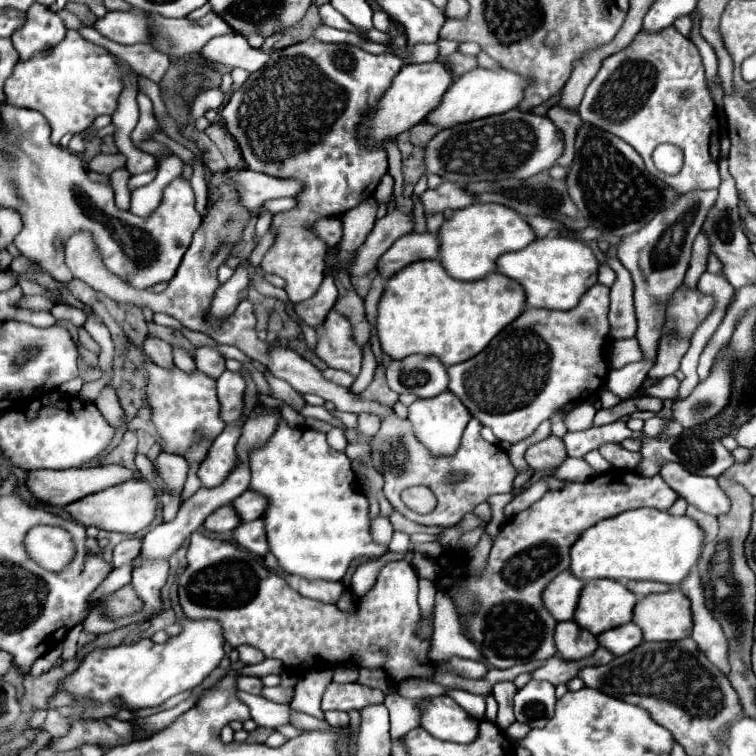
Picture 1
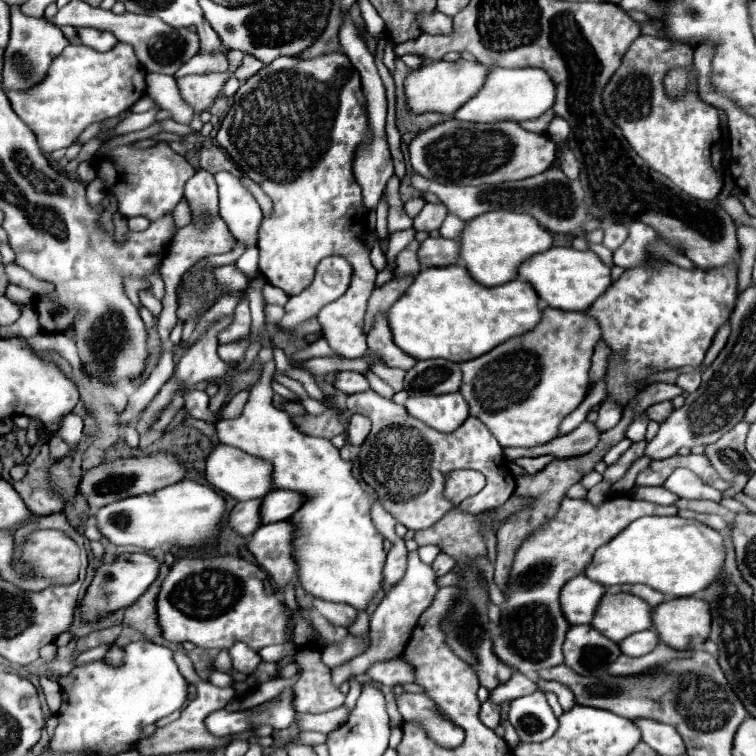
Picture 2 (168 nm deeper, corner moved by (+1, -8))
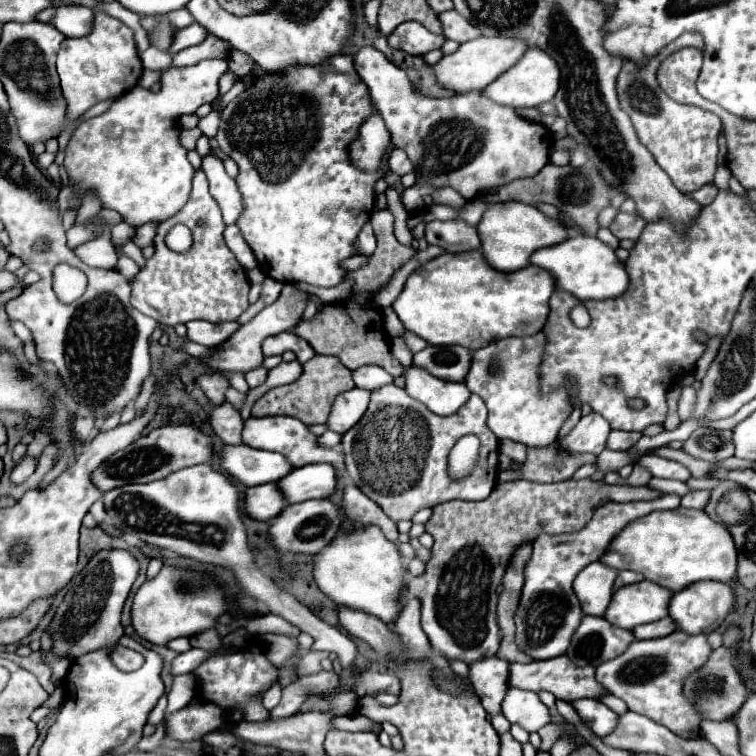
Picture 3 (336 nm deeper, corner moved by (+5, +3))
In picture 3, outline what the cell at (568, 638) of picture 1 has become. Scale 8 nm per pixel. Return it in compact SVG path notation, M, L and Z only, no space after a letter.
M586 615L574 633L566 655L580 667L598 667L600 663L622 655L632 641L636 641L632 631L620 629L604 617Z

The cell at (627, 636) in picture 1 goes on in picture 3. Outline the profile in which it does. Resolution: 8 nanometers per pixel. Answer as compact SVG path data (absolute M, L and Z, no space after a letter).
M664 617L656 623L648 623L648 625L638 625L636 629L632 629L636 639L658 639L664 635L670 635L676 631L676 623L672 623L672 617Z

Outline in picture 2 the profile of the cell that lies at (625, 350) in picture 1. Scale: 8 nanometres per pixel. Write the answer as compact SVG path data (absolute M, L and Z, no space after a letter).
M690 372L690 374L680 374L676 378L676 384L686 390L686 392L694 392L700 386L700 372Z

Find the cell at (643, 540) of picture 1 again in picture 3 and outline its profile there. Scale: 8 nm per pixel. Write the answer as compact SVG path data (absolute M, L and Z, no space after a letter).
M678 507L672 511L652 511L632 521L628 529L608 545L600 561L618 571L638 571L644 579L676 593L704 579L734 581L738 553L730 531L722 523L712 521L704 511Z

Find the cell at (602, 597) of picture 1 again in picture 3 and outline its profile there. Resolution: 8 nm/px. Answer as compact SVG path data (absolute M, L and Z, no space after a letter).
M644 579L640 583L618 589L604 617L622 629L634 629L636 625L668 617L670 597L670 589Z

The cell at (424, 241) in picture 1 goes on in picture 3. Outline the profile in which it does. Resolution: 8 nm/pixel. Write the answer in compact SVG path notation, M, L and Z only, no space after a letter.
M462 219L432 221L426 225L426 241L430 245L442 245L448 253L480 249L480 237L474 225Z

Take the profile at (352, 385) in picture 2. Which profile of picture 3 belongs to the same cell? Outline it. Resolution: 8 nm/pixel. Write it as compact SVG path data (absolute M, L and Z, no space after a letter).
M362 365L360 369L352 371L352 377L354 377L356 387L362 385L360 389L366 389L366 391L374 391L374 389L388 385L388 373L380 369L378 365Z

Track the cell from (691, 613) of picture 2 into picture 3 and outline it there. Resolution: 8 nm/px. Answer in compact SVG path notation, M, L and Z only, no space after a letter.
M698 581L684 591L678 591L670 599L670 617L676 621L678 629L688 635L700 635L716 631L722 621L732 613L736 607L736 591L730 583L722 581Z

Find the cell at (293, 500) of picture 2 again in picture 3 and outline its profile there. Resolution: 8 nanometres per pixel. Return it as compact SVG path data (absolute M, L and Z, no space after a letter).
M312 463L294 469L278 481L288 503L308 499L330 499L338 485L338 473L330 463Z

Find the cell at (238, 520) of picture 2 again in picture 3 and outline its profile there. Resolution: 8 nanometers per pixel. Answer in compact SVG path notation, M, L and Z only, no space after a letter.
M266 483L266 485L256 485L246 491L246 513L252 519L260 521L270 521L284 509L286 501L284 495L280 493L276 483Z

